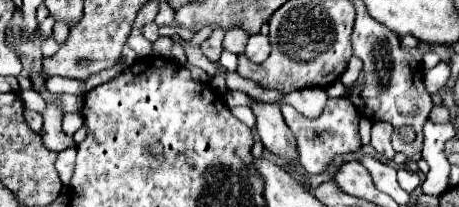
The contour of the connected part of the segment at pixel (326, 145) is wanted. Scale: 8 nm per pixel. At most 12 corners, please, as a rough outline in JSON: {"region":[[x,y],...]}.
{"region":[[328,99],[318,119],[282,105],[300,163],[324,173],[336,155],[362,149],[360,115]]}

